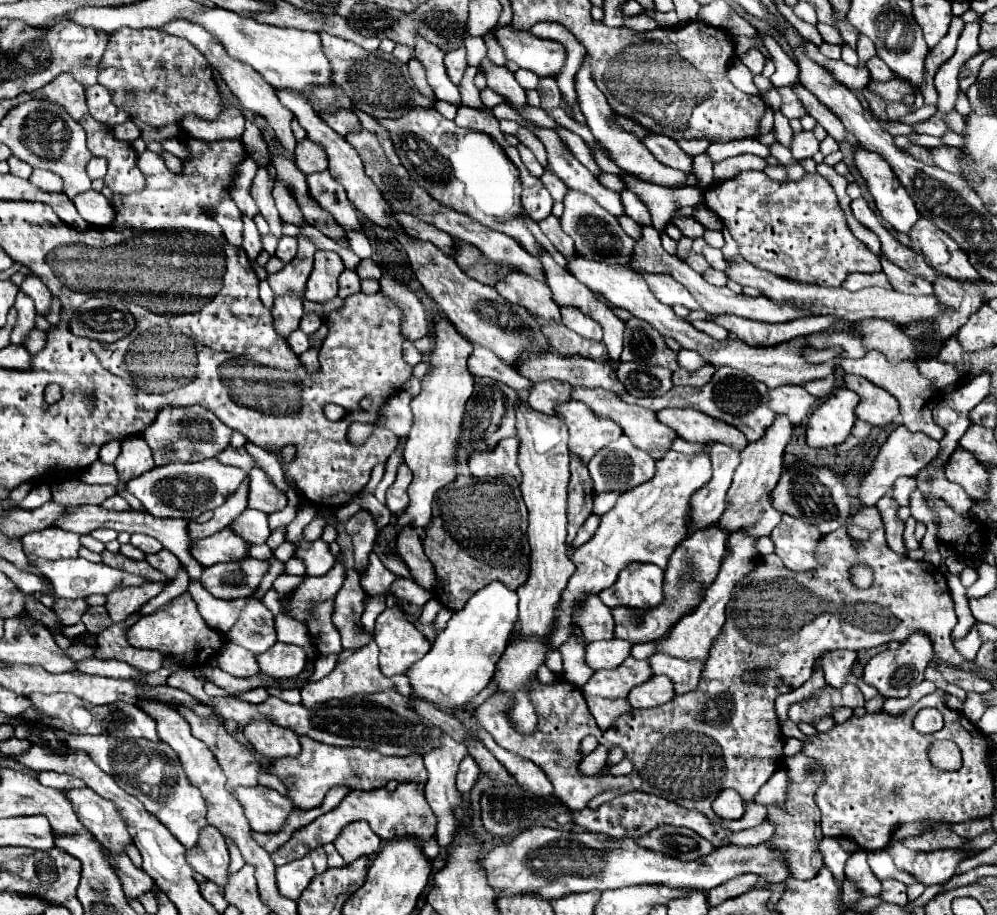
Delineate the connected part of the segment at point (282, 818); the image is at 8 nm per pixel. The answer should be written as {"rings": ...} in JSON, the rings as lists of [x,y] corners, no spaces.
{"rings":[[[238,788],[234,796],[242,802],[252,830],[264,834],[280,832],[286,824],[286,814],[296,810],[296,804],[290,798],[280,796],[272,788],[268,788],[266,796],[258,788]]]}

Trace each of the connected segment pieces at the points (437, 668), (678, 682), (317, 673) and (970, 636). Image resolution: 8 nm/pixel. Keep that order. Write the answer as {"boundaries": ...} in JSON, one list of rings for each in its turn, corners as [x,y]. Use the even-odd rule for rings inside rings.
{"boundaries":[[[[490,582],[478,590],[462,610],[452,614],[448,626],[436,636],[430,652],[406,672],[414,696],[448,710],[464,706],[490,682],[490,670],[494,670],[498,654],[506,648],[514,618],[518,618],[518,594],[514,590],[502,582]]],[[[654,654],[654,658],[650,658],[650,668],[656,676],[664,674],[672,680],[676,696],[692,692],[702,674],[700,662],[682,662],[682,660],[664,656],[664,654]]],[[[319,655],[314,661],[313,674],[309,678],[310,681],[317,681],[328,675],[335,667],[338,661],[337,655],[322,656]]],[[[976,624],[970,628],[970,632],[968,632],[964,638],[952,640],[952,644],[954,644],[954,648],[956,648],[966,660],[974,660],[974,654],[976,654],[978,648],[980,648],[980,634],[978,634],[978,630],[976,630]]]]}

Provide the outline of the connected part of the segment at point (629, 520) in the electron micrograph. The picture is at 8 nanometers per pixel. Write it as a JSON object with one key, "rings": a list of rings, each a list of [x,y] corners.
{"rings":[[[706,442],[704,450],[692,456],[672,450],[666,452],[664,458],[658,460],[654,478],[642,486],[636,486],[634,490],[620,494],[616,506],[602,516],[602,522],[592,540],[574,550],[572,562],[576,564],[576,572],[570,576],[566,594],[562,594],[562,626],[558,626],[558,634],[554,634],[556,648],[570,638],[570,610],[574,600],[578,600],[582,594],[598,594],[600,590],[610,588],[616,582],[618,572],[632,562],[650,562],[662,570],[668,566],[668,558],[674,552],[674,546],[686,538],[690,498],[710,480],[710,448],[714,444],[716,442]]]}

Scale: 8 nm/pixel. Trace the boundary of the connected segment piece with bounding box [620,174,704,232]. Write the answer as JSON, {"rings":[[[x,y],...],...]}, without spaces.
{"rings":[[[620,174],[622,182],[630,192],[634,192],[650,210],[652,226],[660,232],[670,222],[672,214],[682,206],[696,206],[702,202],[704,192],[698,186],[684,186],[684,188],[664,188],[656,184],[642,182],[632,174]]]}

